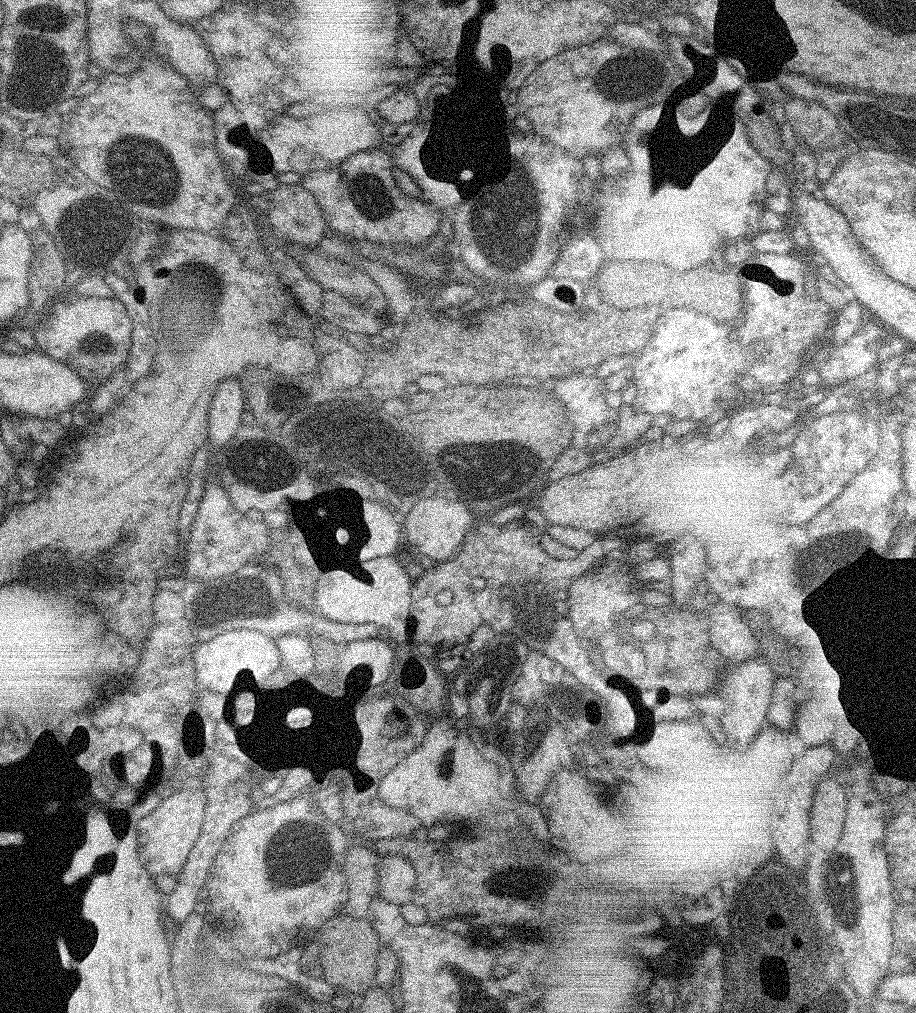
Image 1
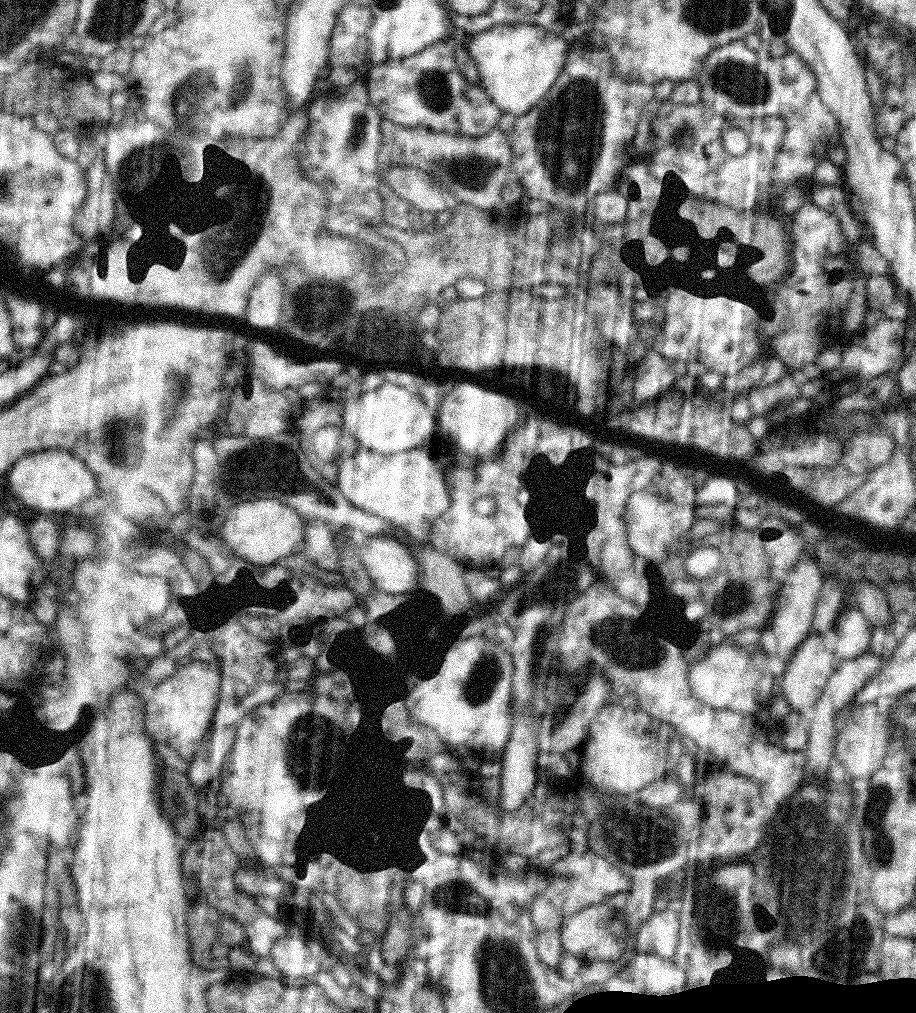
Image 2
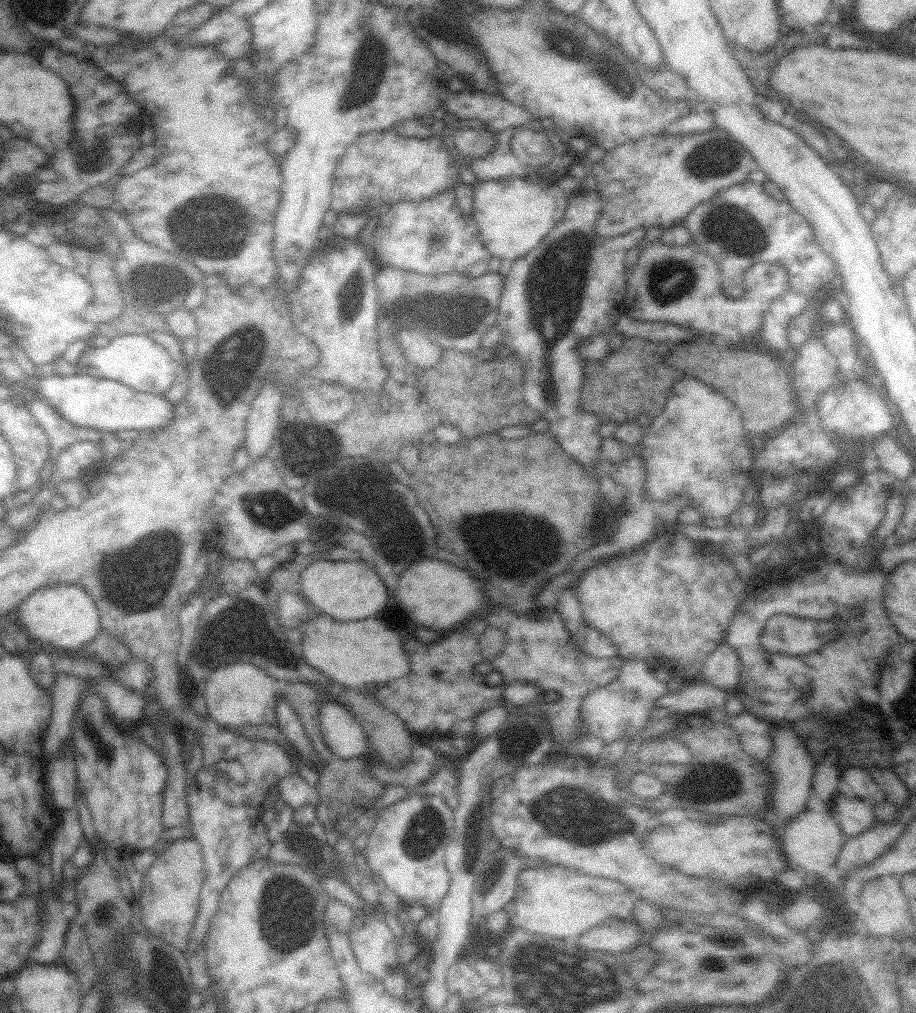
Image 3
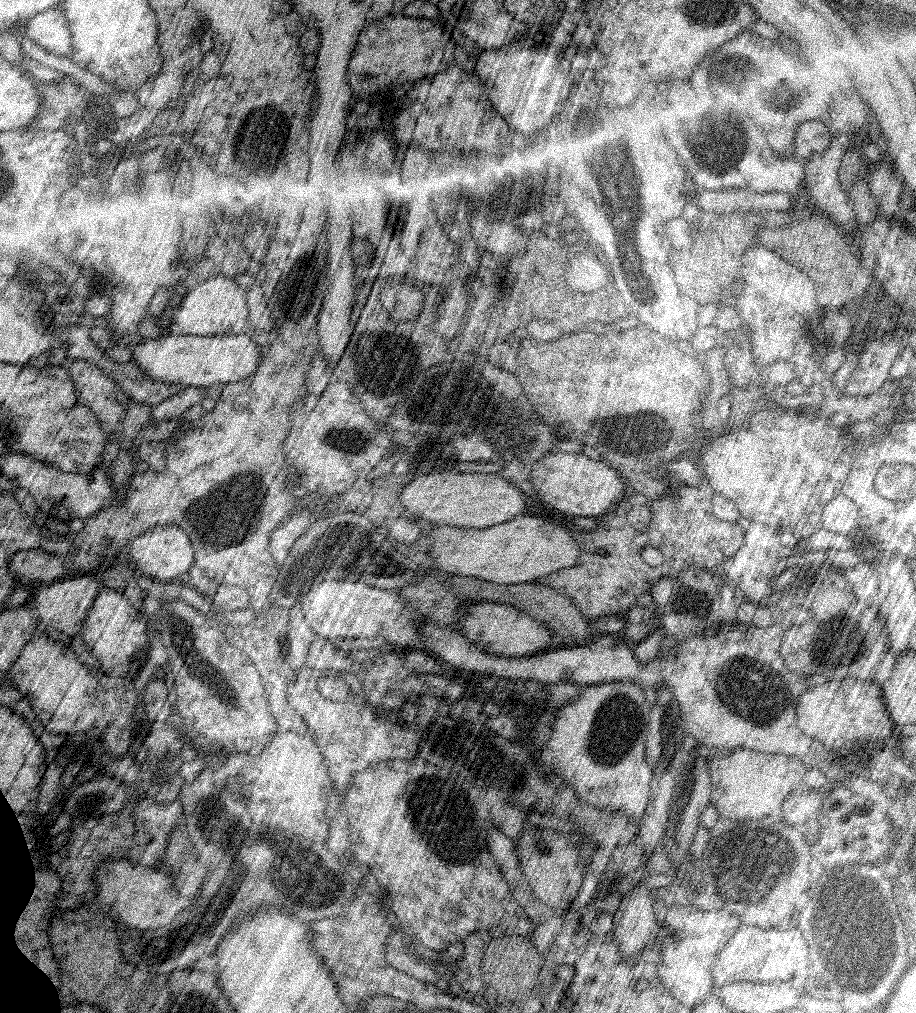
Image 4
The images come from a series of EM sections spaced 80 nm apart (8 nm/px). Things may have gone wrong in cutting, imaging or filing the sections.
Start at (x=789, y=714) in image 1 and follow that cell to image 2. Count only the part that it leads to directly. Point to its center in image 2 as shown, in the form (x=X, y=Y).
(x=829, y=604)

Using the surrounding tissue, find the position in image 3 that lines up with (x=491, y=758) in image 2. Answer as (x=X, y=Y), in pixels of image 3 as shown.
(x=430, y=912)

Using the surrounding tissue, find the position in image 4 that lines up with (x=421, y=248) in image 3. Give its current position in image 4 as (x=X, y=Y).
(x=441, y=124)

